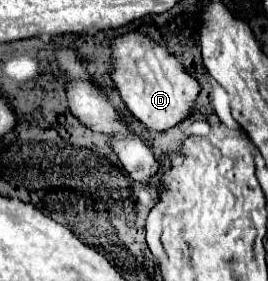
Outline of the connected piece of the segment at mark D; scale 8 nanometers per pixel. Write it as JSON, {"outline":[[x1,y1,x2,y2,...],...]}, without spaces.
{"outline":[[129,31,113,41,113,59,111,79,115,81,127,109,141,123,155,131,165,131,191,113,191,105,199,95,199,83,195,77,185,73,177,59,163,47,145,35]]}

